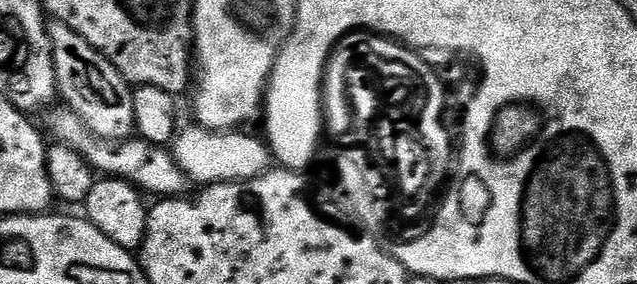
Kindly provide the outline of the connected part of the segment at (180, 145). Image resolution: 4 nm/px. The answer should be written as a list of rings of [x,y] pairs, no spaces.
[[[191,125],[190,128],[179,130],[172,143],[172,154],[180,169],[186,174],[191,184],[209,185],[211,183],[235,183],[236,181],[248,181],[263,175],[265,171],[271,170],[272,152],[265,140],[254,135],[245,135],[242,129],[233,131],[209,131],[206,127]]]

